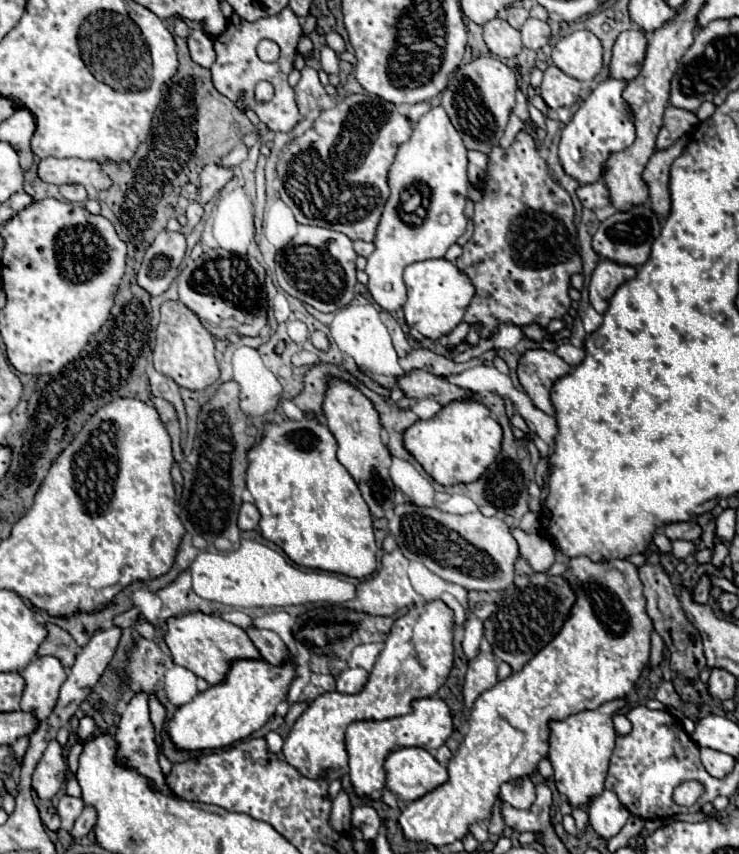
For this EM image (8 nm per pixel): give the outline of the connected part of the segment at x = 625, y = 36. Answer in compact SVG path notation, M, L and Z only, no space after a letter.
M641 29L623 31L613 45L611 77L615 79L635 79L641 71L647 51L647 33Z

